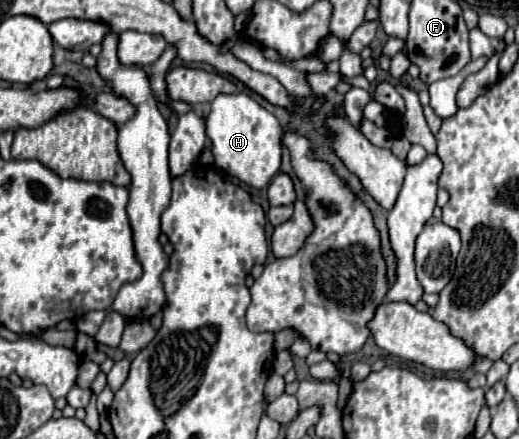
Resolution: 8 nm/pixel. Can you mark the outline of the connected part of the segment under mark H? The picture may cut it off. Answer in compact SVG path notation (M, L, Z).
M245 93L217 95L211 101L211 111L205 119L205 135L211 141L215 167L231 177L237 177L249 187L261 189L269 185L281 165L281 125L255 99Z

